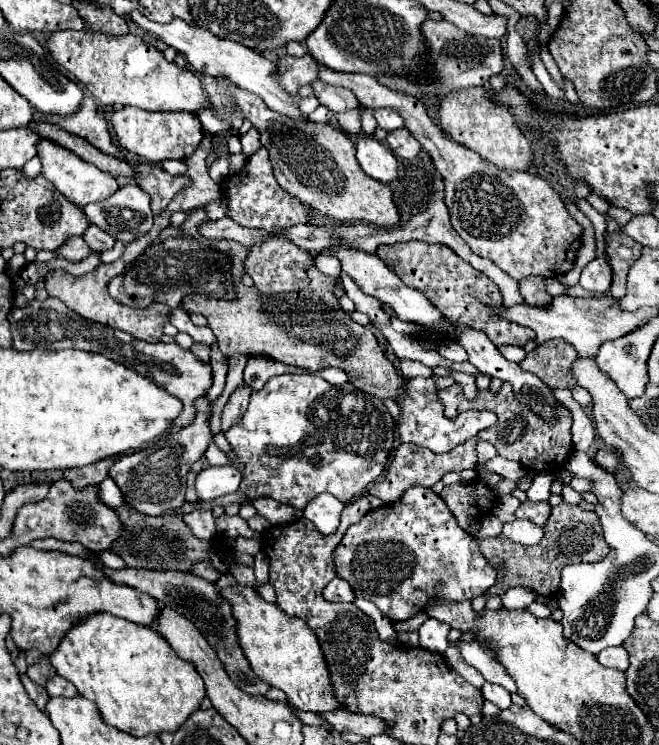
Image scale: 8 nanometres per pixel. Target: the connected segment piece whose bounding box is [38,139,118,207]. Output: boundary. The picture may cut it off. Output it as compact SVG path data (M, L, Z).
M42 139L38 143L38 155L42 159L42 175L66 197L70 199L72 203L76 203L78 207L84 207L88 203L98 203L98 201L104 201L108 199L108 195L114 195L116 189L118 189L118 181L116 177L100 171L98 167L82 161L76 153L48 141L48 139Z

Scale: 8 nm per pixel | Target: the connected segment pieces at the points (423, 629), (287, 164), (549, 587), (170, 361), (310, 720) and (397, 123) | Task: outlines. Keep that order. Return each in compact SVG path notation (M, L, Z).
M428 617L418 629L420 647L434 651L434 653L444 653L446 647L448 647L448 631L450 631L448 623Z
M238 89L236 103L244 113L244 119L260 131L260 143L268 149L278 185L304 205L318 209L322 215L340 223L372 223L378 227L390 227L398 223L398 211L392 203L392 191L388 185L364 175L356 167L354 143L348 135L330 123L314 123L310 119L294 121L266 107L266 103Z
M560 503L552 507L552 513L544 525L544 537L538 545L522 545L516 543L504 535L498 537L486 537L480 541L480 551L482 555L496 567L498 563L506 563L506 577L500 585L492 585L486 593L486 597L494 593L504 593L508 587L520 585L528 587L538 595L552 597L560 589L560 571L568 563L594 563L600 561L608 555L610 547L604 541L600 519L594 511L582 511L578 505L568 505Z
M48 297L46 301L30 301L22 309L12 309L8 315L10 319L10 331L12 331L12 347L16 351L34 351L34 349L82 349L82 351L94 351L100 353L116 363L126 365L128 369L136 369L136 373L154 379L158 387L168 391L170 395L178 397L184 405L178 419L172 423L174 429L180 429L188 425L194 415L194 399L206 395L206 391L212 385L212 369L210 365L200 363L192 351L184 351L176 343L146 343L140 339L134 339L132 335L88 321L74 311L70 311L60 299Z
M292 707L292 711L294 711L294 715L296 715L302 723L308 723L308 725L322 725L322 727L330 729L330 727L318 717L318 713L304 713L304 711L300 713L300 709L294 709L294 707Z
M384 107L384 109L376 109L374 117L378 121L378 127L384 131L394 131L394 129L402 129L404 127L404 119L396 109Z

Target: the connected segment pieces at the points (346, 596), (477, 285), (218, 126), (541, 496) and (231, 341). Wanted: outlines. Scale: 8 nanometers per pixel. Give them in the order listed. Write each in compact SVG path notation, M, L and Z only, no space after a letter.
M334 577L326 587L324 587L324 599L328 601L352 601L354 599L354 591L348 585L346 579Z
M406 241L406 243L394 243L384 245L378 249L378 257L392 267L396 267L400 279L418 291L422 291L438 309L440 313L456 323L456 325L468 325L472 329L484 331L488 339L494 345L526 345L530 339L534 339L534 331L528 327L520 327L514 323L508 323L492 309L488 311L488 305L500 305L502 295L498 291L498 285L488 279L484 273L476 271L470 263L460 259L450 247L446 245L430 245L424 241Z
M210 109L198 111L198 117L200 117L200 121L202 121L204 129L206 129L206 131L210 131L210 133L218 133L218 131L224 131L224 129L228 129L228 127L230 127L230 125L228 125L228 121L224 121L224 119L220 121L218 117L214 117Z
M538 473L532 479L532 487L526 491L530 501L546 501L550 497L550 485L556 481L552 473Z
M310 267L308 269L308 277L310 277L308 287L294 291L294 293L280 293L280 295L264 295L256 287L244 287L240 283L240 277L236 277L234 273L232 273L232 277L234 277L234 287L236 287L234 301L210 299L204 295L188 295L180 303L186 313L200 313L208 319L208 327L214 331L214 335L218 339L218 347L226 357L268 355L280 363L294 365L294 367L300 367L300 369L312 371L312 373L326 369L326 367L340 367L352 375L352 385L364 393L370 393L378 399L384 399L384 397L398 399L402 395L404 379L398 375L392 361L380 349L374 333L368 327L354 323L350 319L350 315L346 311L342 311L338 297L334 293L338 277L324 275L322 271L316 271L316 267Z

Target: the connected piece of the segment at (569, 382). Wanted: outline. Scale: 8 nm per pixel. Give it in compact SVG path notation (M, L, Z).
M552 339L538 345L530 351L518 365L542 379L550 389L576 387L576 381L570 373L570 365L576 359L576 351L564 339Z

